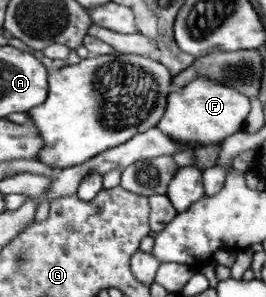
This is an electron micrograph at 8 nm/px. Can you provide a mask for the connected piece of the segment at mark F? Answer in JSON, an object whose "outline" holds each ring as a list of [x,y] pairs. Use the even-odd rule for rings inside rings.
{"outline":[[[198,77],[180,91],[172,91],[168,95],[168,107],[158,123],[158,129],[180,145],[188,147],[216,145],[222,143],[226,137],[234,135],[236,131],[240,131],[248,113],[250,113],[248,97],[240,95],[236,89],[230,89],[226,85],[216,85],[216,81]]]}

